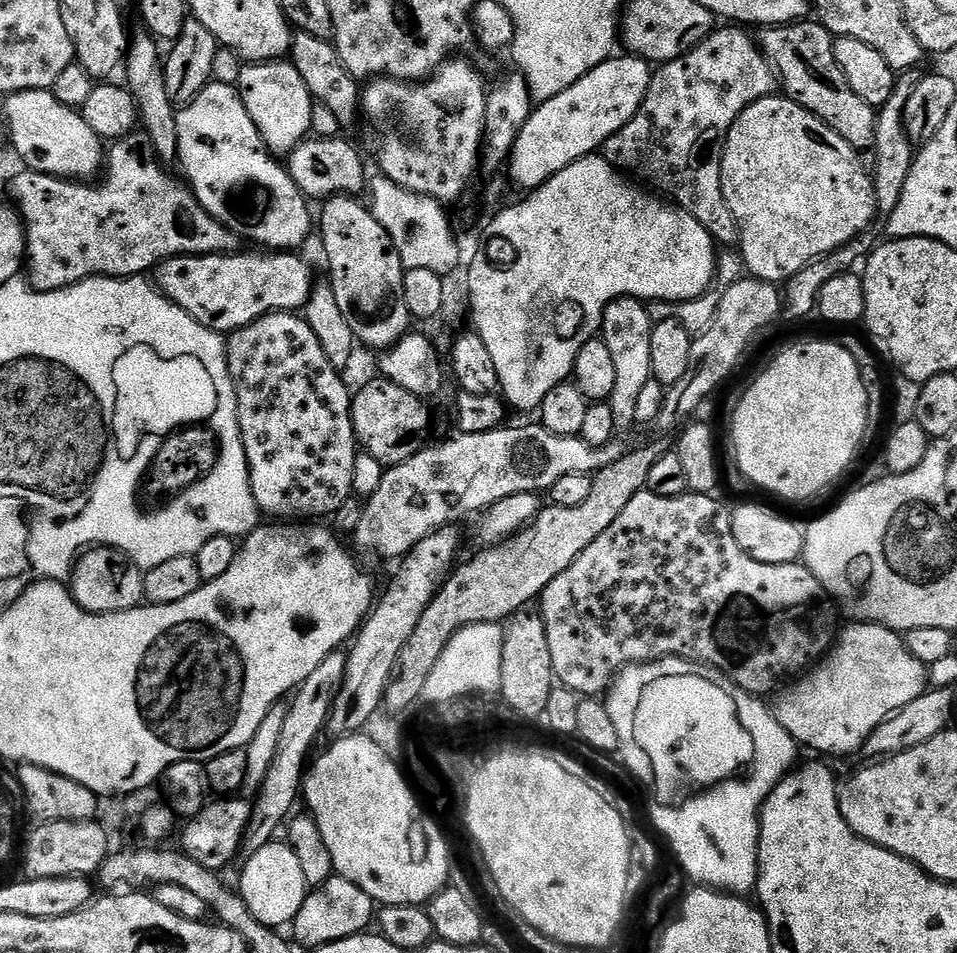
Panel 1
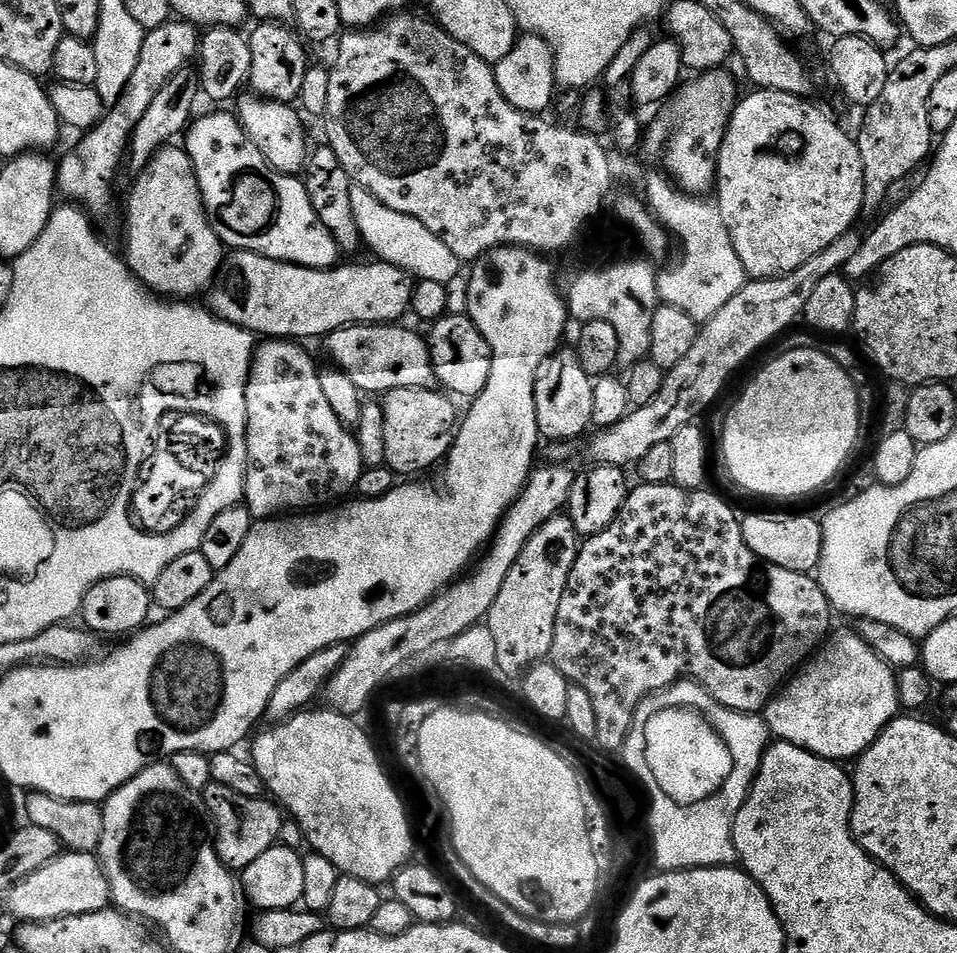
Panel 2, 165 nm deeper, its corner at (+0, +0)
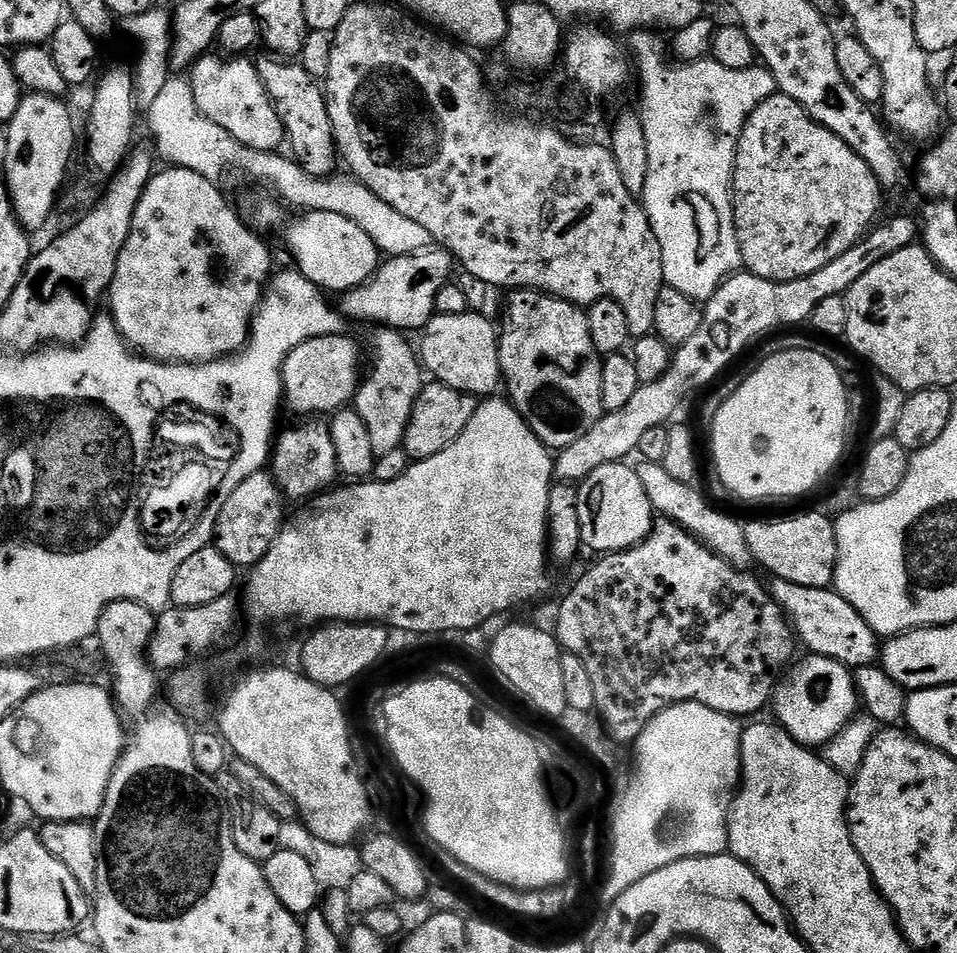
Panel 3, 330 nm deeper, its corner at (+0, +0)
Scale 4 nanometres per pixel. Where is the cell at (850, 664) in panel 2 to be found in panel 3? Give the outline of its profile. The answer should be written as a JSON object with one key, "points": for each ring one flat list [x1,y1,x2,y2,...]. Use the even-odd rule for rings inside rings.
{"points":[[808,654,805,657,805,660,797,659,783,673,770,704,773,709,776,707,775,719,780,727,805,748,816,750,831,742,854,719,858,712,858,697,853,673,845,664,825,656]]}

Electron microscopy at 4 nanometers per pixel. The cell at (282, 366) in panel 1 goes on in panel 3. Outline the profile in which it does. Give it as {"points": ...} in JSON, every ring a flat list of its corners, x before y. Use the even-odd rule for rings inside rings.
{"points":[[316,418,296,423,300,424,286,429,281,436,279,433,275,437,270,457,270,475,277,489,289,501,307,502,337,483,338,469,334,444,328,433,328,424]]}

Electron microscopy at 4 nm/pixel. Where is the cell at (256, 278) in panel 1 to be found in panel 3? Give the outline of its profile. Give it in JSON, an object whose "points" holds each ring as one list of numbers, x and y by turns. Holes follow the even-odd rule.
{"points":[[433,247,417,256,393,256,385,259,362,286,343,293,338,308,349,321,369,320,369,325,395,328,405,334,422,330,437,315,438,290,452,279,454,261,445,248]]}

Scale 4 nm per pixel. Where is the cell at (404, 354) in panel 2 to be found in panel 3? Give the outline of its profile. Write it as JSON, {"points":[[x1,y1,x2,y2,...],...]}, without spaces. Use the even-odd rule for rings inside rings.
{"points":[[348,334,338,336,323,336,302,342,289,356,284,359,284,395,282,397,286,408,297,412,300,418,324,418,334,412,339,412,355,397,362,379,362,348,348,337]]}

